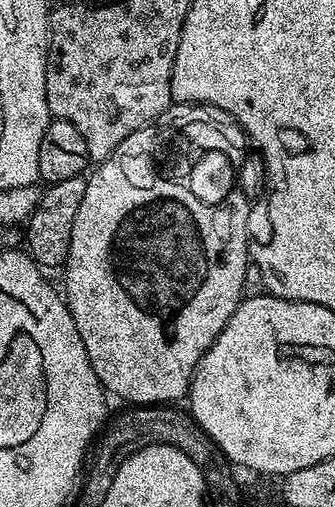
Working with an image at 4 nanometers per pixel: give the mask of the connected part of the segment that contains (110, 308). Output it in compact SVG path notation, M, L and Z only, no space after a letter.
M141 129L132 135L128 135L128 139L124 139L124 143L120 143L120 147L116 147L116 151L112 151L112 155L107 161L101 162L97 166L98 169L94 174L91 172L86 177L86 190L84 191L84 200L80 203L80 211L76 211L76 223L72 223L72 243L68 247L68 259L64 266L66 272L66 289L64 288L64 300L66 306L70 308L72 319L76 323L76 331L80 331L80 339L84 339L84 351L88 351L88 359L92 363L92 371L96 371L96 379L100 379L103 389L107 394L119 397L122 401L130 401L131 406L135 405L165 405L167 403L178 403L178 401L187 396L190 391L190 381L194 378L196 367L200 363L200 359L208 351L208 347L212 347L212 343L220 335L220 331L224 331L224 327L228 323L228 319L232 319L232 311L236 311L236 307L244 300L242 296L242 288L244 287L244 271L248 262L252 257L252 245L246 242L246 220L251 216L252 209L226 209L226 213L222 213L222 209L206 209L206 205L198 205L198 201L194 201L194 197L190 197L190 193L182 193L182 189L174 189L174 185L170 185L170 181L158 181L158 177L154 177L154 169L150 169L150 153L154 153L154 145L158 145L158 141L162 141L162 137L166 137L166 129L162 129L162 133L146 133Z

